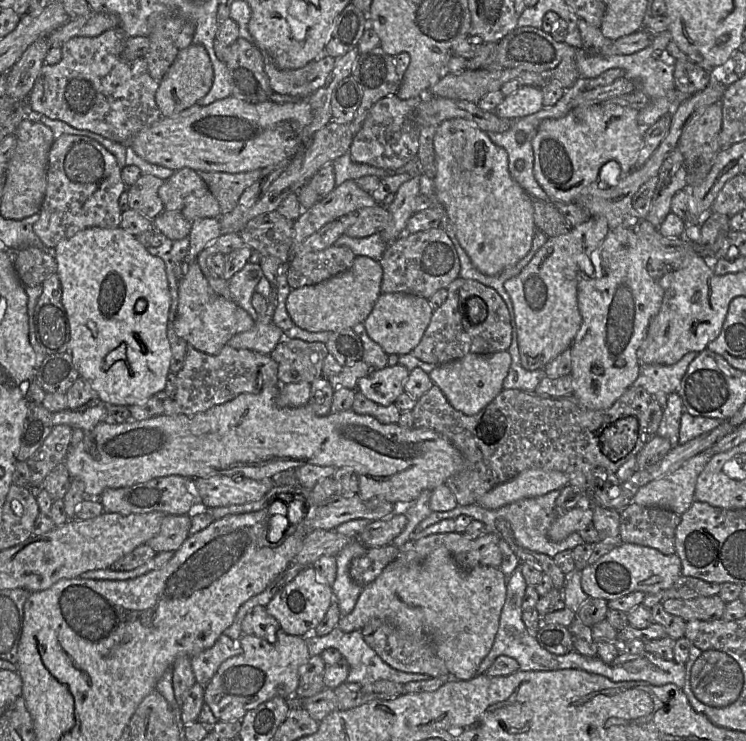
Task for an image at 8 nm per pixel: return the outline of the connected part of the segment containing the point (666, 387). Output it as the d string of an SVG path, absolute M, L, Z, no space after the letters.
M690 352L673 365L641 364L639 375L631 387L641 387L651 395L677 392L683 376L697 354Z

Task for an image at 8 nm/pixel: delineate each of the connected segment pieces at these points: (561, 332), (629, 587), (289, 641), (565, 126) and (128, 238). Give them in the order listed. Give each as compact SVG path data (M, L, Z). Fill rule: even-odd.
M591 216L587 221L575 227L572 227L572 229L567 234L563 234L555 237L549 237L545 242L545 244L536 252L536 254L531 259L531 261L522 269L522 271L518 275L505 281L504 288L509 294L513 304L515 323L517 328L517 340L518 340L518 348L520 353L520 361L521 361L521 365L526 370L533 371L536 369L544 368L550 361L552 361L563 351L571 347L575 339L575 336L582 324L582 316L577 302L577 285L578 285L578 271L579 271L579 267L577 266L576 263L577 258L582 255L587 255L590 257L592 252L602 244L609 230L610 228L608 225L608 221L604 216Z
M619 542L610 552L581 571L581 586L590 598L616 600L632 592L645 594L665 591L682 575L681 561L675 553L664 555L659 550L638 544Z
M281 628L277 631L277 640L273 644L265 638L242 635L238 640L242 654L225 660L204 687L204 703L218 721L241 721L247 711L276 696L295 700L300 668L311 656L305 637L286 634Z
M606 101L574 107L561 118L545 119L532 140L534 177L552 202L573 203L585 187L598 182L605 163L618 162L621 178L634 169L644 131L638 124L638 110Z
M90 227L62 240L55 247L55 260L61 282L61 301L66 310L70 340L68 353L79 375L86 379L106 405L131 406L143 404L156 393L164 390L172 357L167 338L167 324L171 295L165 263L151 255L136 237L121 227ZM144 301L145 309L136 312L135 304ZM125 343L126 361L116 361L108 370L103 369L106 355Z

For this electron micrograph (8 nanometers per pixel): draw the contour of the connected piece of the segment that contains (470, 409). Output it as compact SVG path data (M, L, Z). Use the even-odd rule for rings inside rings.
M507 350L482 355L469 353L460 359L443 365L437 365L437 367L435 367L435 369L429 373L429 377L431 378L432 382L441 389L447 401L453 408L465 415L473 416L486 407L504 389L503 381L508 375L511 362L512 358Z

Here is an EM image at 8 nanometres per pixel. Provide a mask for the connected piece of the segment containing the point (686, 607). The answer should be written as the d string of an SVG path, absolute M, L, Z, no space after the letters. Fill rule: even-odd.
M719 595L695 599L668 599L662 602L665 611L684 621L714 621L722 618L726 604Z

